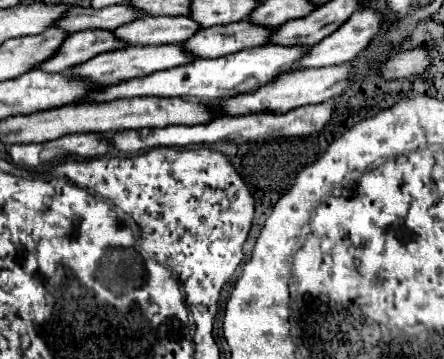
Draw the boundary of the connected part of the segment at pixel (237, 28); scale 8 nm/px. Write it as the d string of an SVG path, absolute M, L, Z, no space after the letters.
M240 20L224 26L200 28L188 42L184 42L184 48L198 58L228 56L244 48L268 44L274 32L274 28L260 28L260 24Z

